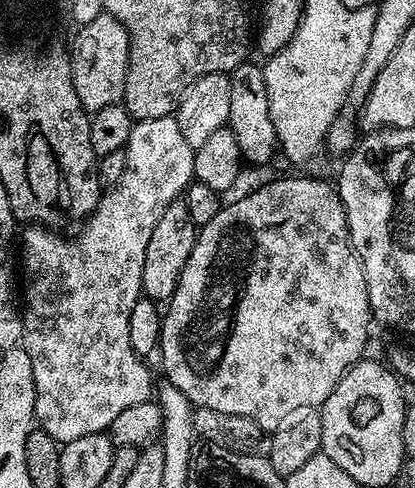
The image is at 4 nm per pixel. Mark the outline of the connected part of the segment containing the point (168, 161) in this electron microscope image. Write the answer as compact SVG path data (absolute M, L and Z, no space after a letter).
M173 115L165 116L164 118L148 118L147 120L137 121L132 130L132 134L128 138L126 143L125 151L127 154L127 165L124 166L124 174L120 175L120 178L113 187L109 190L103 191L101 193L98 205L94 207L94 212L91 216L87 216L84 223L81 225L82 233L79 236L74 236L71 240L65 240L65 235L59 234L57 231L51 230L45 226L30 226L25 230L26 233L21 233L20 243L20 254L18 253L18 266L20 269L20 278L24 280L24 302L22 301L22 337L26 343L26 349L28 350L28 358L32 362L32 378L34 379L34 419L36 421L37 427L46 431L52 439L56 440L59 445L67 444L72 442L76 438L84 438L84 434L92 434L93 432L106 432L109 429L110 424L116 418L122 410L127 410L131 406L136 406L136 404L144 403L149 401L151 394L154 390L154 381L152 382L150 378L150 372L146 368L146 362L138 357L135 354L135 351L132 350L132 344L129 341L129 331L128 331L128 322L130 321L130 315L132 314L132 306L136 306L136 302L142 296L142 275L144 274L144 253L148 251L148 241L152 238L152 230L156 230L156 222L160 222L160 214L164 214L164 210L168 210L168 206L172 203L173 200L179 199L185 193L186 187L192 183L194 180L194 149L192 146L188 146L188 142L184 142L184 134L180 134L180 126L178 125L177 119Z

